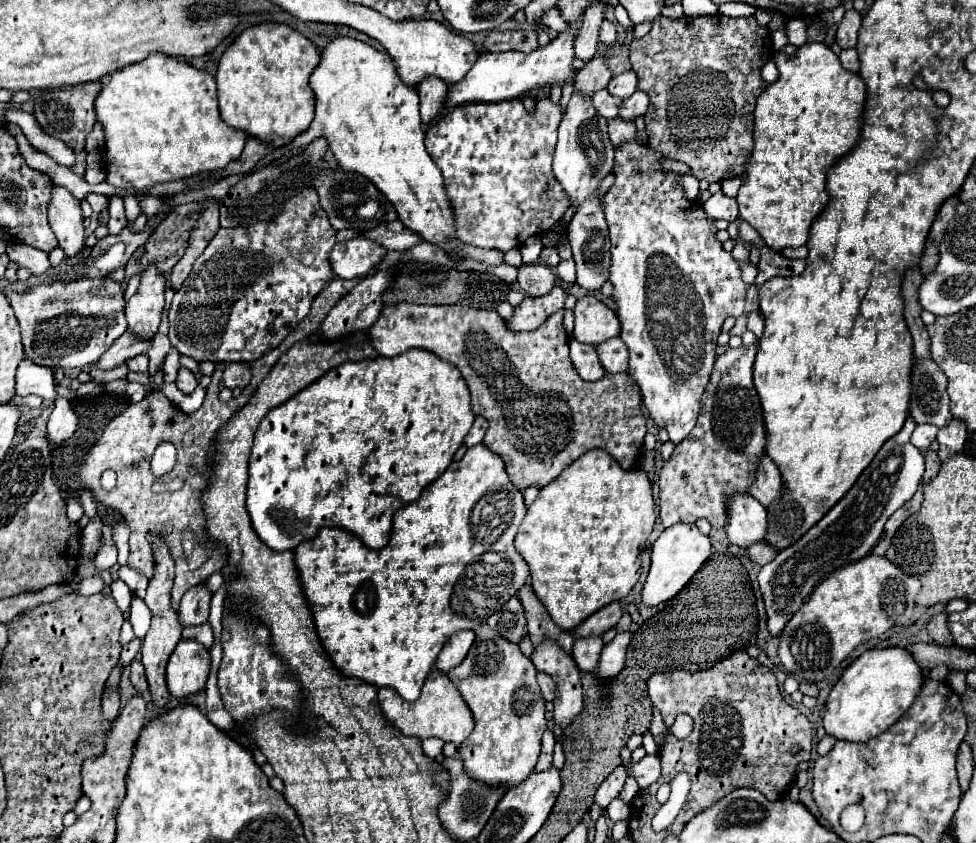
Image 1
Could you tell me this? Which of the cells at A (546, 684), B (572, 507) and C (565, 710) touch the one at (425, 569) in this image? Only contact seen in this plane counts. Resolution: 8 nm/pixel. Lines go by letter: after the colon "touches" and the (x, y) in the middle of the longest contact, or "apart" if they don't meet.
A: apart
B: touches (517, 550)
C: apart

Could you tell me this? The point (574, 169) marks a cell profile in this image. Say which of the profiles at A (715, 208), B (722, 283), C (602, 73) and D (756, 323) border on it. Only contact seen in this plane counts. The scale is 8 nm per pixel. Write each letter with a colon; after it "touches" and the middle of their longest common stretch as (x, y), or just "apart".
A: apart
B: touches (608, 236)
C: touches (582, 93)
D: apart

